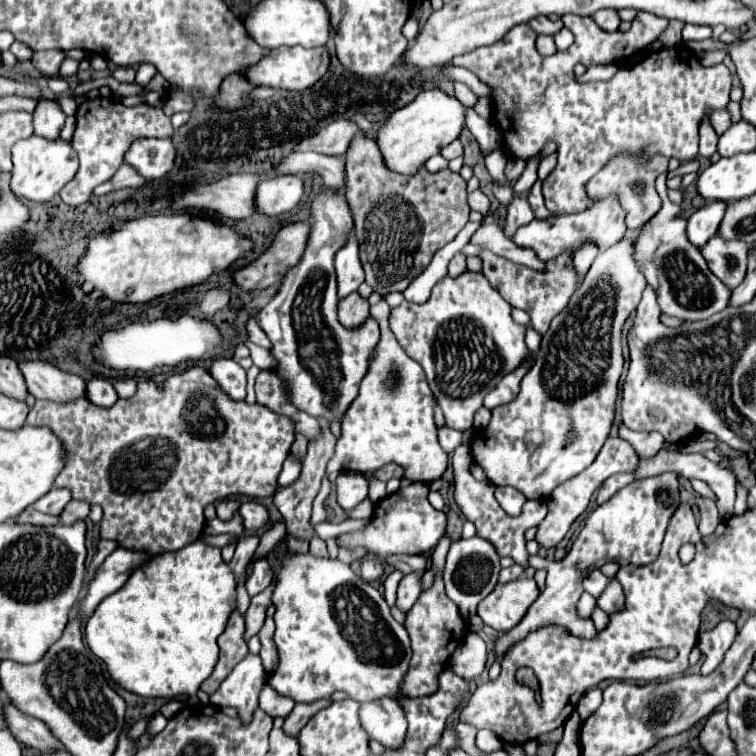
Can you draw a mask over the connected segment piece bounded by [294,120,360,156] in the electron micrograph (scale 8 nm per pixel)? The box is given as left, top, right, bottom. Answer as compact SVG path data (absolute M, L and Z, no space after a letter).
M334 120L314 136L304 138L294 146L294 152L318 152L326 156L344 156L346 146L350 144L350 136L360 132L360 128L348 120Z

